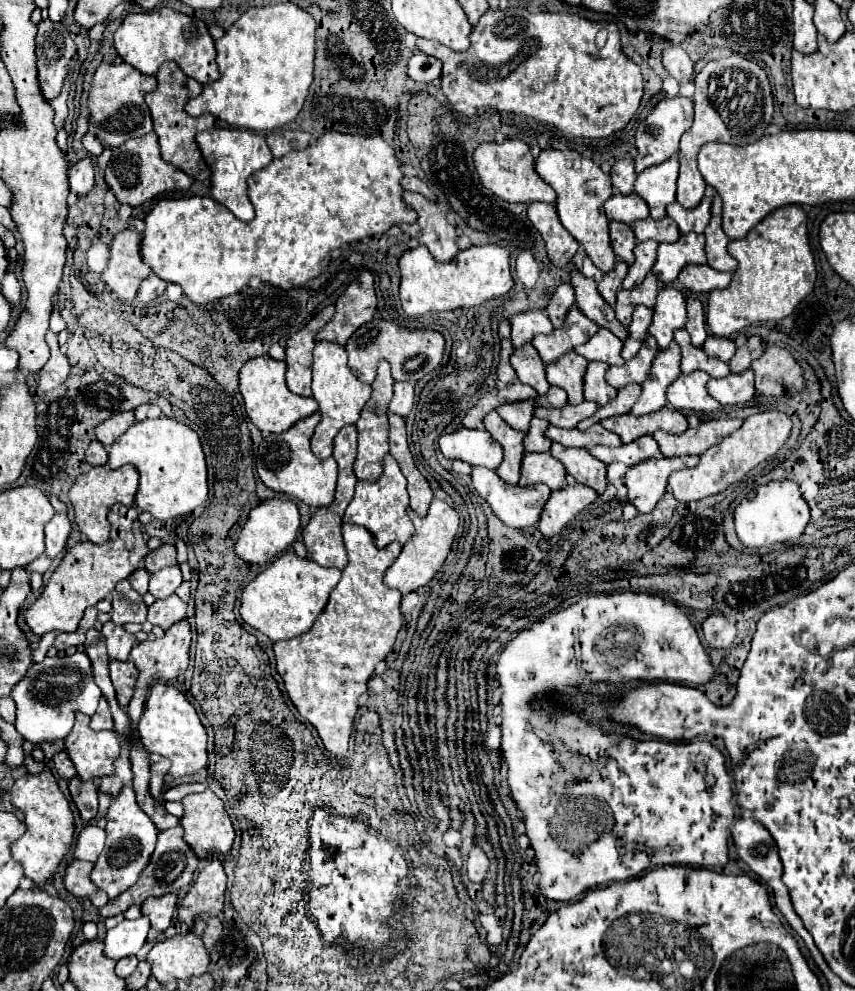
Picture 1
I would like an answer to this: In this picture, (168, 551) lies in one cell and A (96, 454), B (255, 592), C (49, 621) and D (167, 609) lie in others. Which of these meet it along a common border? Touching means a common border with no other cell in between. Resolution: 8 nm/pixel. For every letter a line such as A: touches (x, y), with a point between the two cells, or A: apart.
A: apart
B: apart
C: touches (145, 556)
D: apart

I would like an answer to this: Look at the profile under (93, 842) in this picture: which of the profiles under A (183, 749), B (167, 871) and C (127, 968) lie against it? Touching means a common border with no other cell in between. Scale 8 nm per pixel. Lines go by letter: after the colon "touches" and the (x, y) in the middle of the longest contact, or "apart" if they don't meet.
A: apart
B: apart
C: apart

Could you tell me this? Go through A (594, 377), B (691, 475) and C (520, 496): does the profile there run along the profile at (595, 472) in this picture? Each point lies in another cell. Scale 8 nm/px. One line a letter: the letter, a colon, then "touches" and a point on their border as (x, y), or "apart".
A: apart
B: apart
C: apart

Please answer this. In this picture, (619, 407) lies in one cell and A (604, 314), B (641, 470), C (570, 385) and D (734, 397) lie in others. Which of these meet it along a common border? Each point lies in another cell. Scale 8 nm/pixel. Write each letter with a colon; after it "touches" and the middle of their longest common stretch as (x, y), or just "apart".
A: apart
B: apart
C: apart
D: apart

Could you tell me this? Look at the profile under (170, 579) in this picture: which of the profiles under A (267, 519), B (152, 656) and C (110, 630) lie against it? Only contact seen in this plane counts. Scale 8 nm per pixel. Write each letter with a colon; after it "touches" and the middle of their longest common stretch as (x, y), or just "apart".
A: apart
B: apart
C: apart

